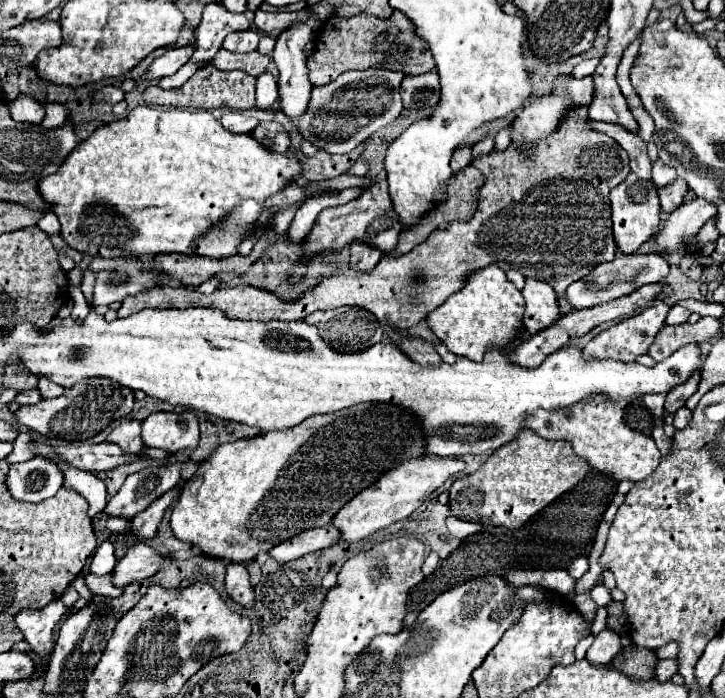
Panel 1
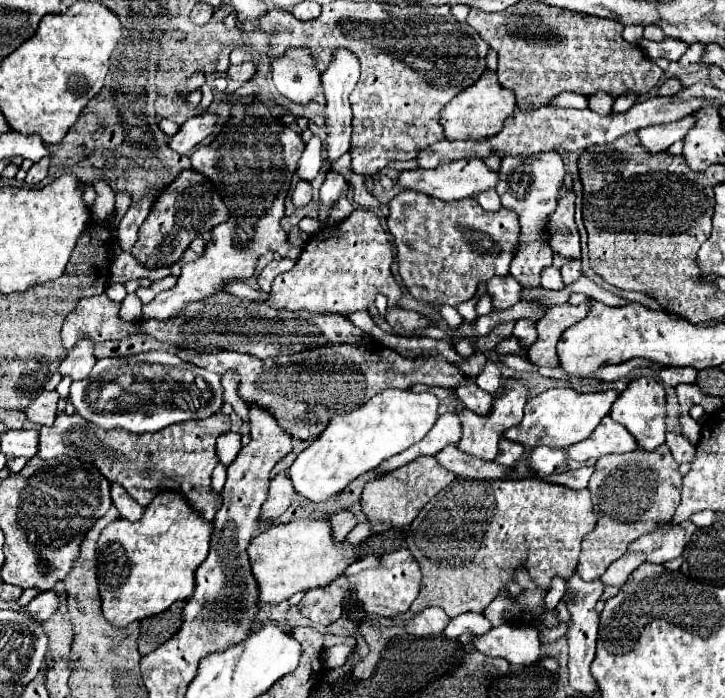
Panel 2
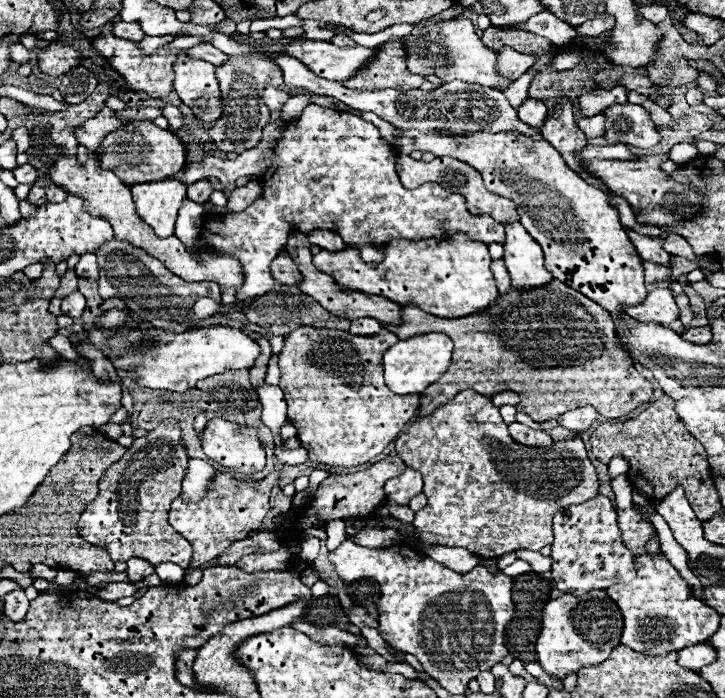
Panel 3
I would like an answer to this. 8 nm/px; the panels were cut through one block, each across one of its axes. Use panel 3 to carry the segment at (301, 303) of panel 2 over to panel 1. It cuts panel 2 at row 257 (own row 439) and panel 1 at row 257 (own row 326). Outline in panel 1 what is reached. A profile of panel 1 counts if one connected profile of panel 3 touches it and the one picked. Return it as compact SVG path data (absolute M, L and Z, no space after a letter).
M376 182L372 188L366 188L362 196L356 200L344 204L344 206L334 206L334 208L324 208L310 234L306 236L306 242L302 244L302 256L298 262L308 262L312 256L322 254L322 252L334 252L350 246L352 242L362 242L372 248L378 248L382 256L390 254L396 244L398 244L398 234L402 230L402 224L392 208L392 200L388 194L388 184L386 182Z

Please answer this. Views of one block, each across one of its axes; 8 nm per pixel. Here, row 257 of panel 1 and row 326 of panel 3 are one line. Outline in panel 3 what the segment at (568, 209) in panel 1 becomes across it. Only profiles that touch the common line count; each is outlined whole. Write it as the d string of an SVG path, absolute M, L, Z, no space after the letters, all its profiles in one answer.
M556 278L546 286L522 292L510 288L508 294L498 294L494 306L464 318L438 318L422 312L416 306L404 306L402 324L386 328L398 334L402 340L424 332L444 332L454 340L452 364L446 374L434 382L434 386L428 386L428 390L422 392L418 416L432 414L432 410L446 404L452 396L466 388L472 388L484 396L514 390L522 396L522 406L528 406L524 412L528 412L534 422L546 422L582 406L594 406L606 418L622 418L642 402L648 402L652 396L652 384L636 372L630 354L616 342L618 338L614 322L608 312Z

